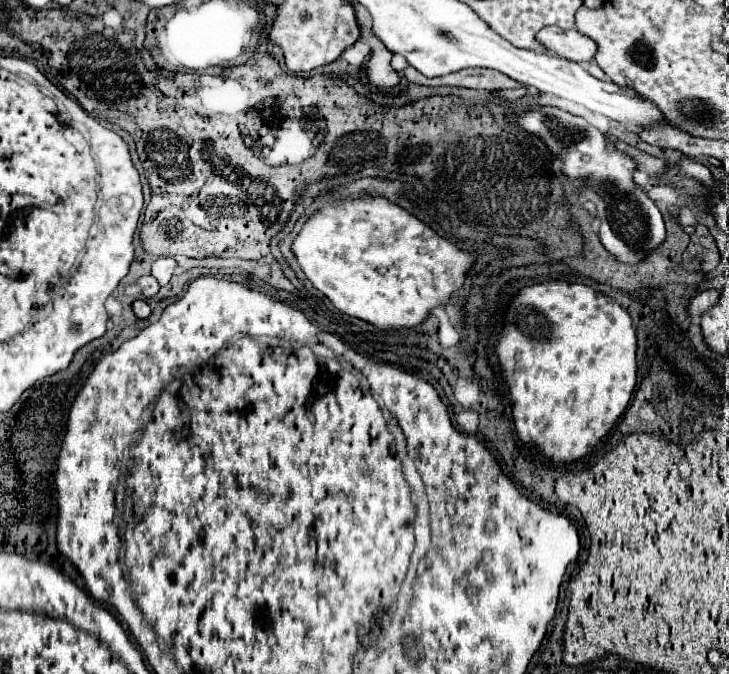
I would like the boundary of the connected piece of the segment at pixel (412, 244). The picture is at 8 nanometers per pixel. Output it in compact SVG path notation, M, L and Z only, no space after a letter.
M360 198L326 204L304 224L292 244L292 250L306 278L324 296L328 296L340 312L362 318L380 330L418 326L436 306L444 304L450 294L462 286L464 274L474 262L474 256L456 248L456 244L438 236L424 222L384 198Z

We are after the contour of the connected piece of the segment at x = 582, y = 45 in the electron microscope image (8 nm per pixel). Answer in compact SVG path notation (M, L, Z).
M548 26L540 30L536 38L550 52L574 62L590 62L596 54L594 42L584 38L578 30L562 30L558 26Z

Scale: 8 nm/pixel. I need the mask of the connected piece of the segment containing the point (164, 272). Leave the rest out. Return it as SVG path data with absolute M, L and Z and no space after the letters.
M158 258L152 264L152 276L160 282L160 286L166 286L174 274L176 268L176 260L174 258Z

